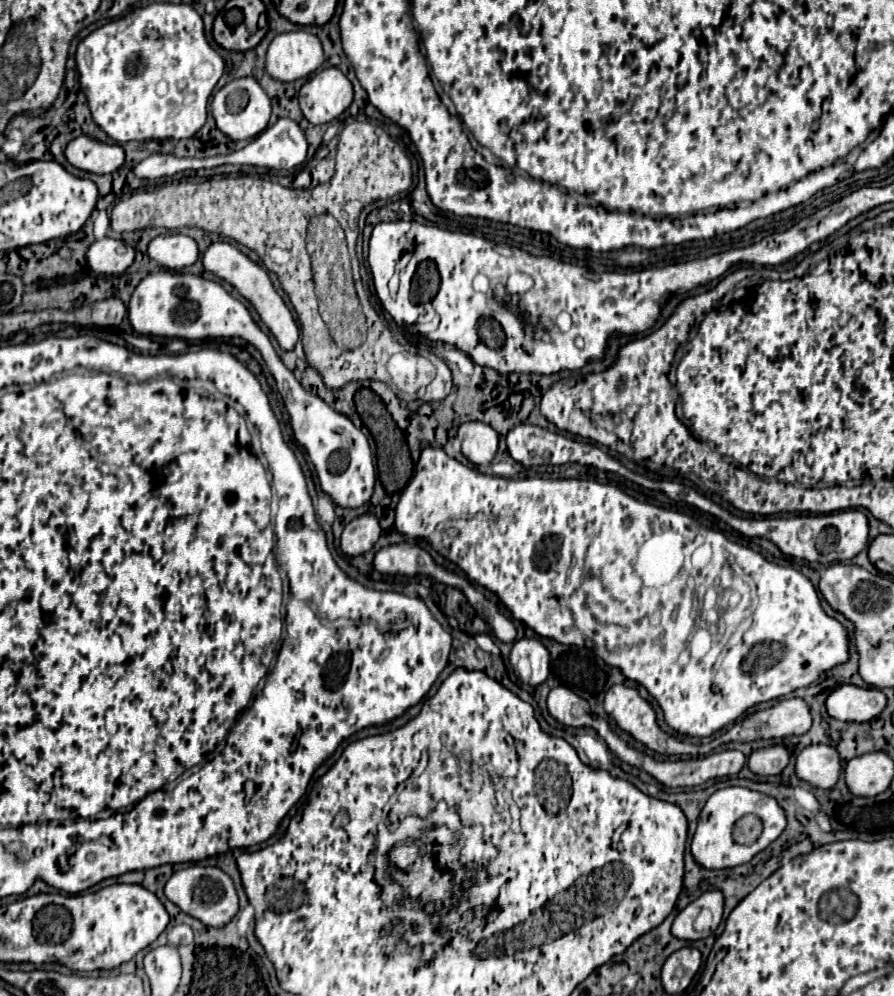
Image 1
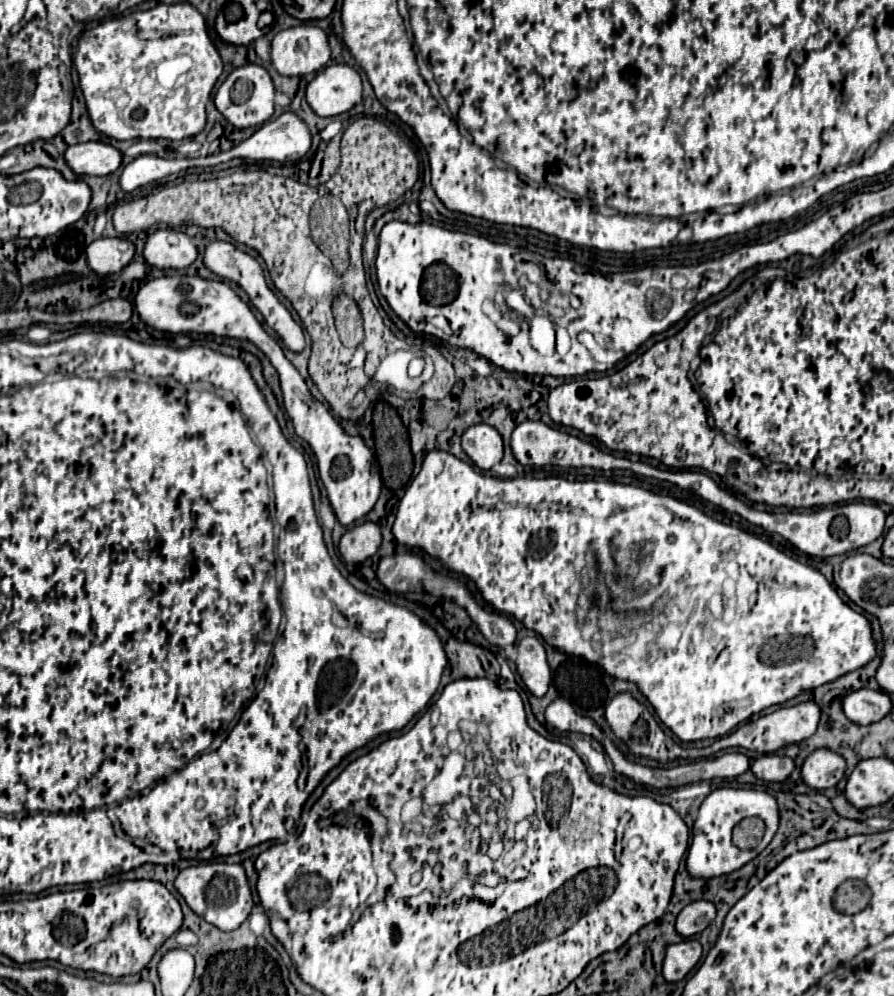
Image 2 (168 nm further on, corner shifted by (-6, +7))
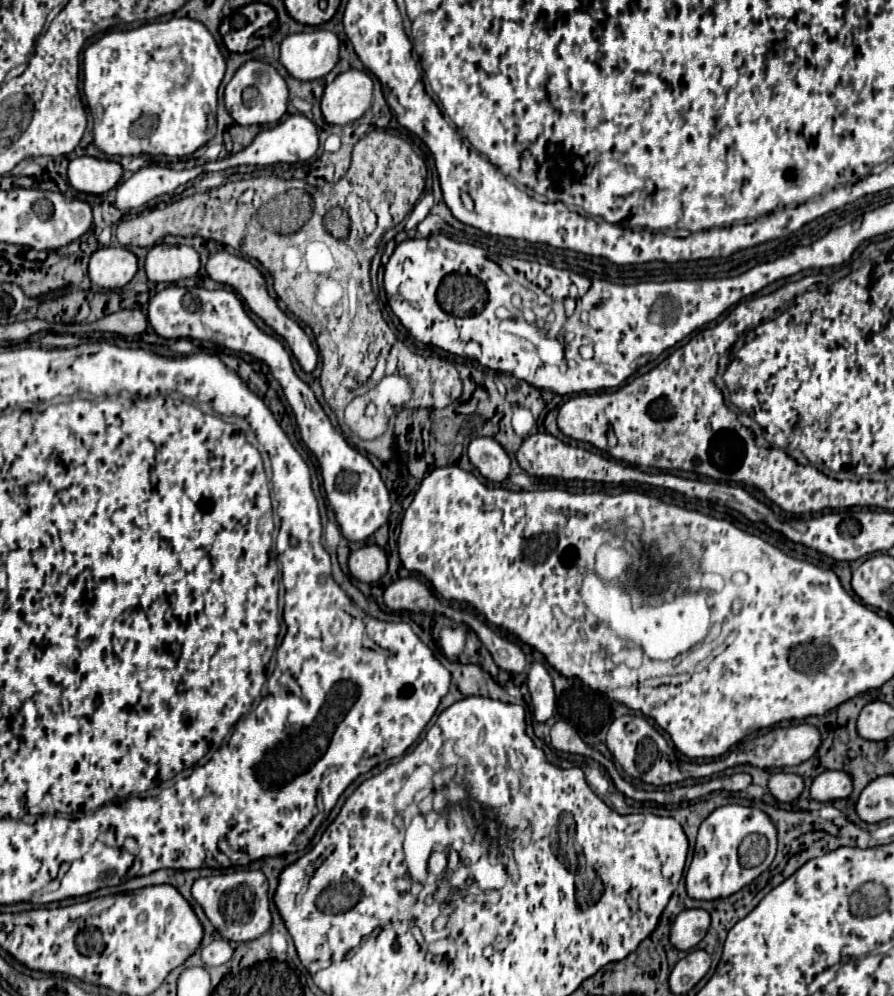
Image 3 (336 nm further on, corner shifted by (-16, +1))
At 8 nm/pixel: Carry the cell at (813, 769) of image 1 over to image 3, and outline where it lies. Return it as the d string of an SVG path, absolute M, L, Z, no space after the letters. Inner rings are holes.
M826 770L814 778L810 796L818 802L844 800L852 794L852 778L840 770Z

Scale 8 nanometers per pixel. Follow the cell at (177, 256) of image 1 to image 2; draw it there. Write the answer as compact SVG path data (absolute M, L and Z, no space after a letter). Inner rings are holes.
M156 230L144 246L144 258L150 266L160 270L166 268L188 268L198 258L198 246L180 230Z

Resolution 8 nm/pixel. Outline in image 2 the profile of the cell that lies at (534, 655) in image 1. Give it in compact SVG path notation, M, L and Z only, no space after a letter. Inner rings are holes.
M536 636L522 638L518 642L518 658L516 658L518 674L522 676L526 688L534 696L544 696L550 684L550 666L546 660L544 644Z

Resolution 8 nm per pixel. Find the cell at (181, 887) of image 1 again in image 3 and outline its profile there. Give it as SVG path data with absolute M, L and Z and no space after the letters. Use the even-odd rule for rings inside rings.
M244 870L244 872L230 872L230 874L198 878L192 886L192 896L202 906L208 920L214 924L214 928L226 940L250 942L266 934L272 926L268 880L260 870Z

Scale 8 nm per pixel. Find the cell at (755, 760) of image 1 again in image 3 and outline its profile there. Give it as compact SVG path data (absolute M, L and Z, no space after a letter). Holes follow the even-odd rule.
M776 772L768 780L768 790L778 802L794 802L804 790L804 782L798 774Z

